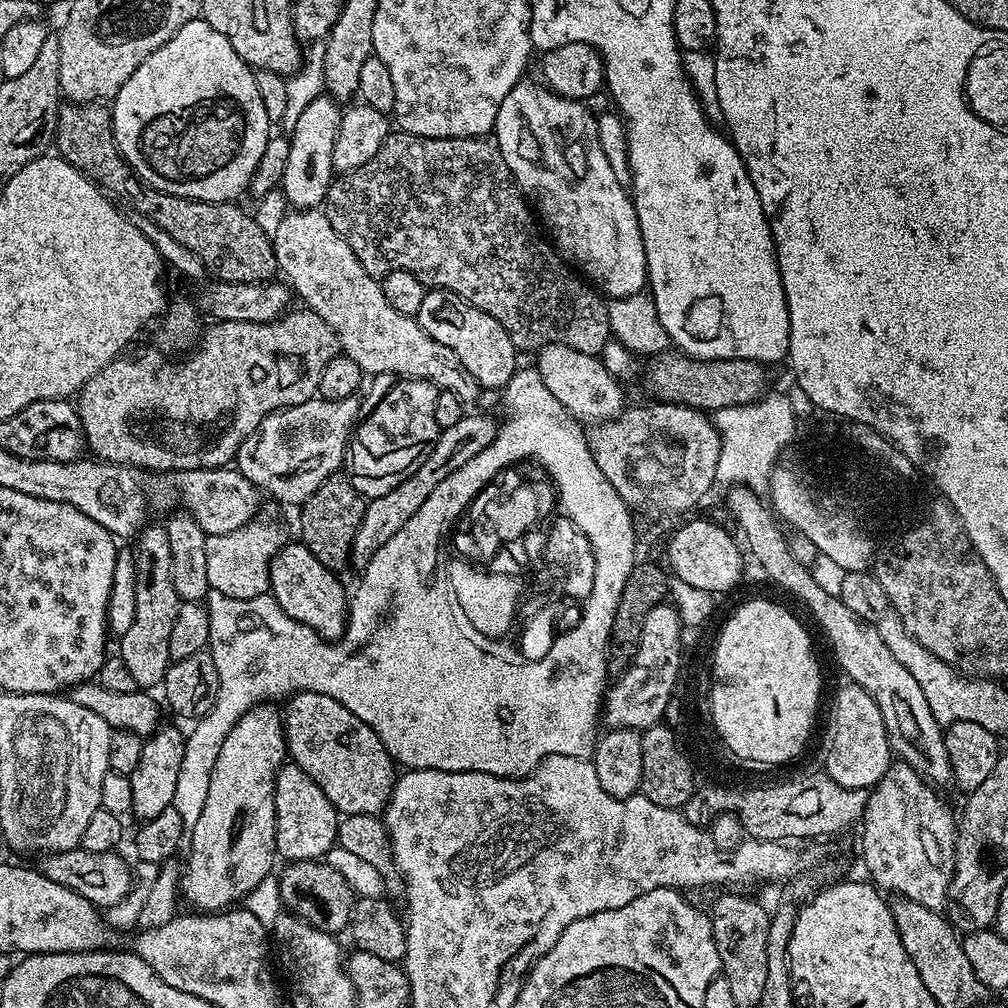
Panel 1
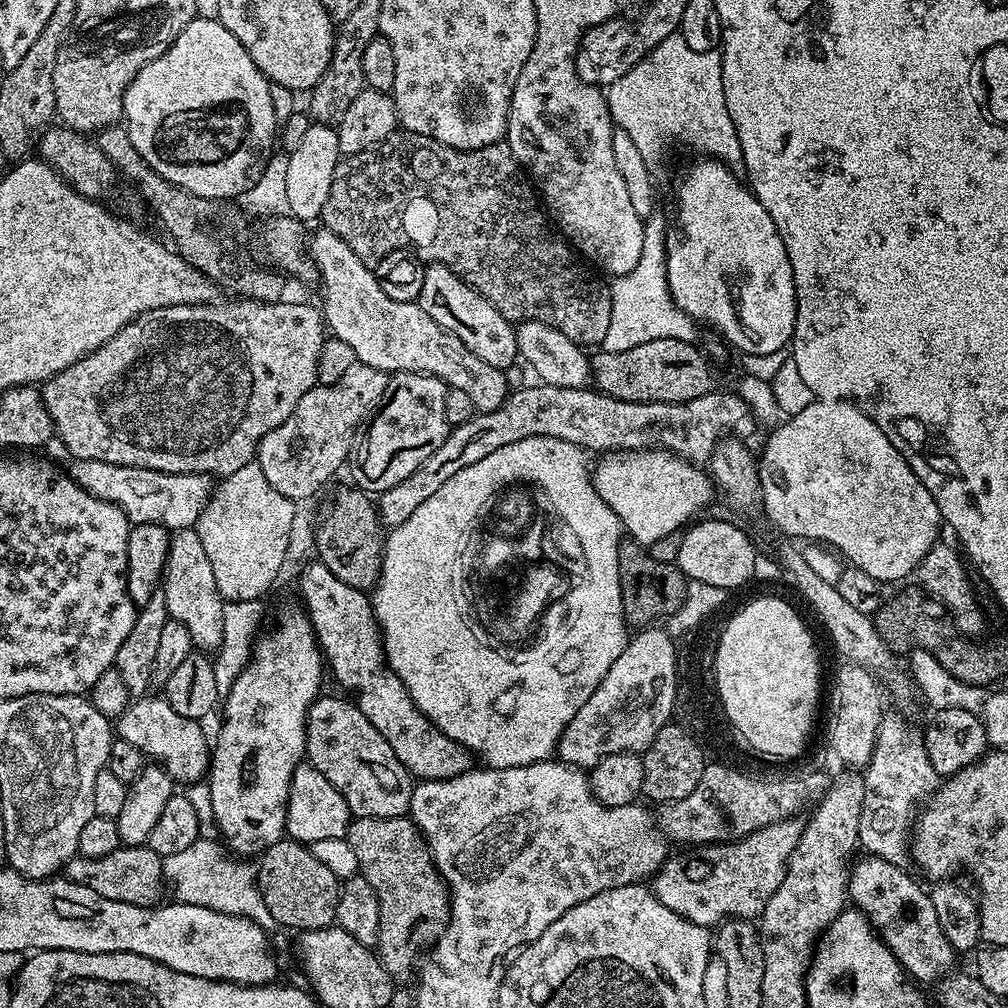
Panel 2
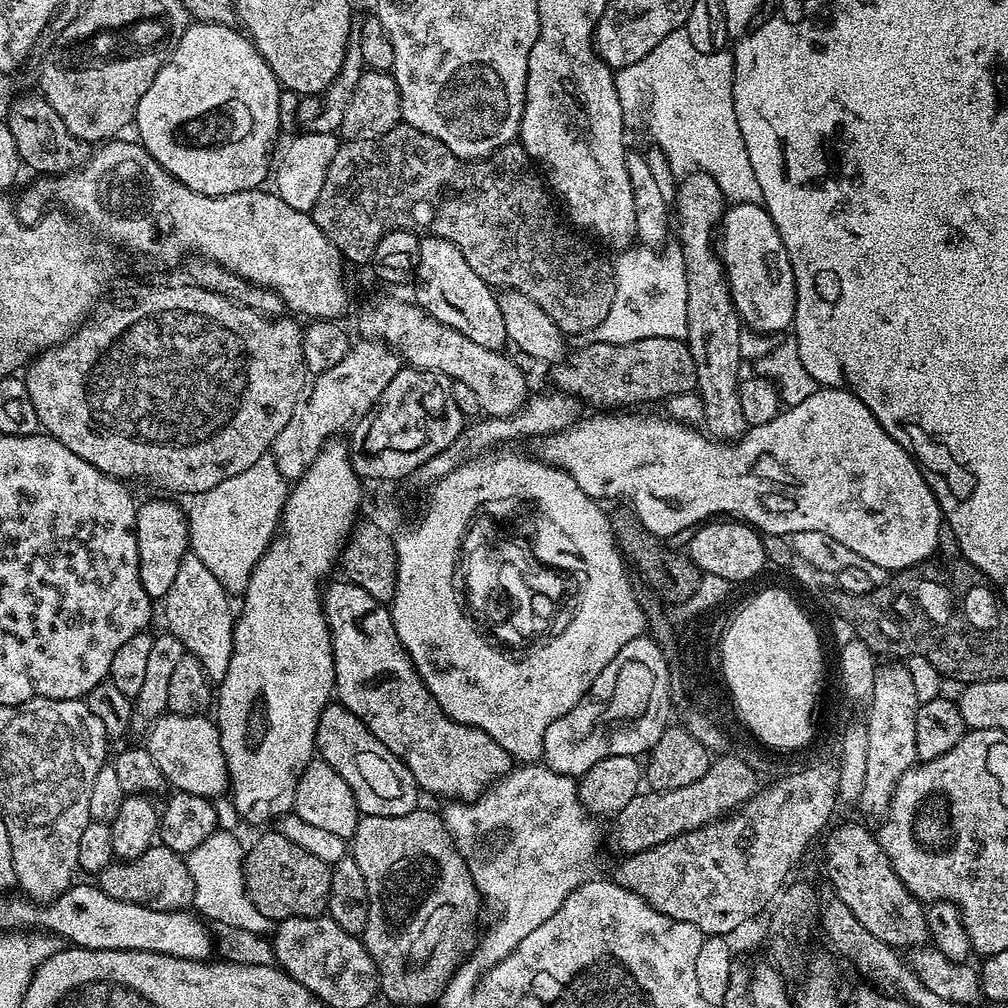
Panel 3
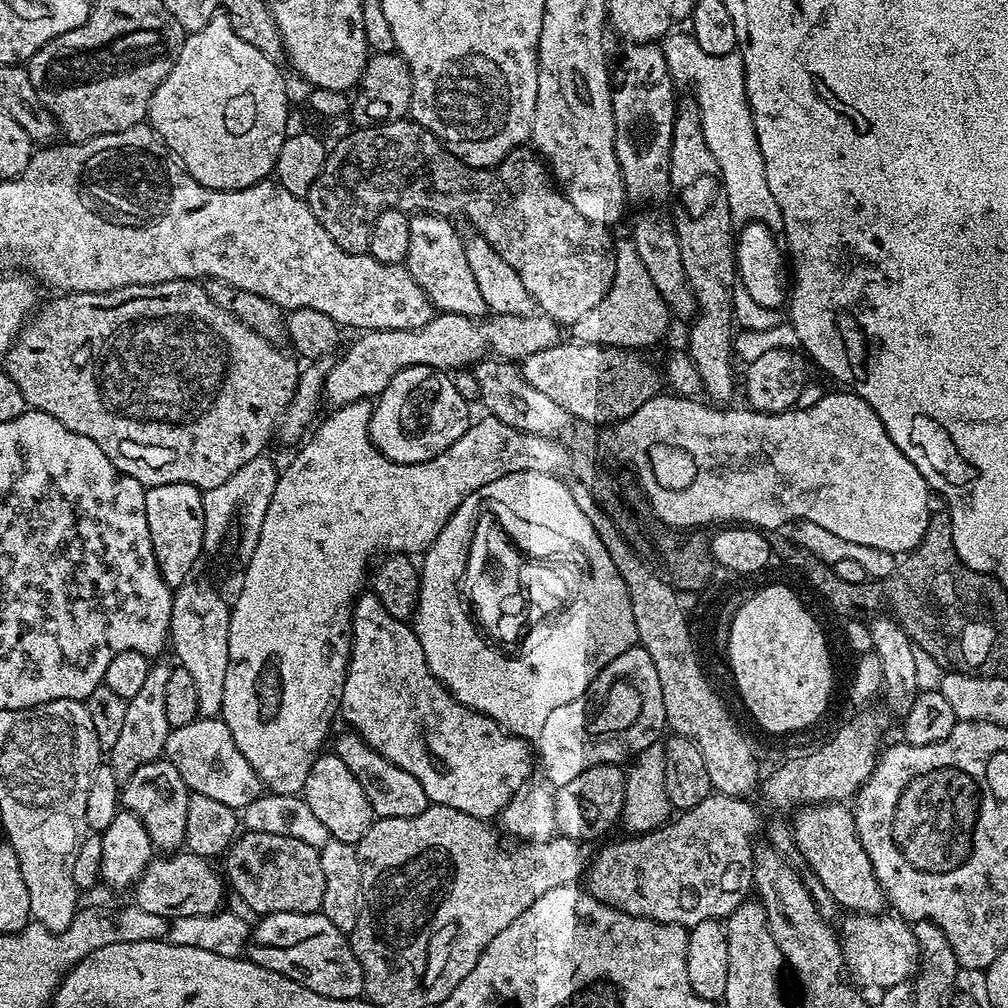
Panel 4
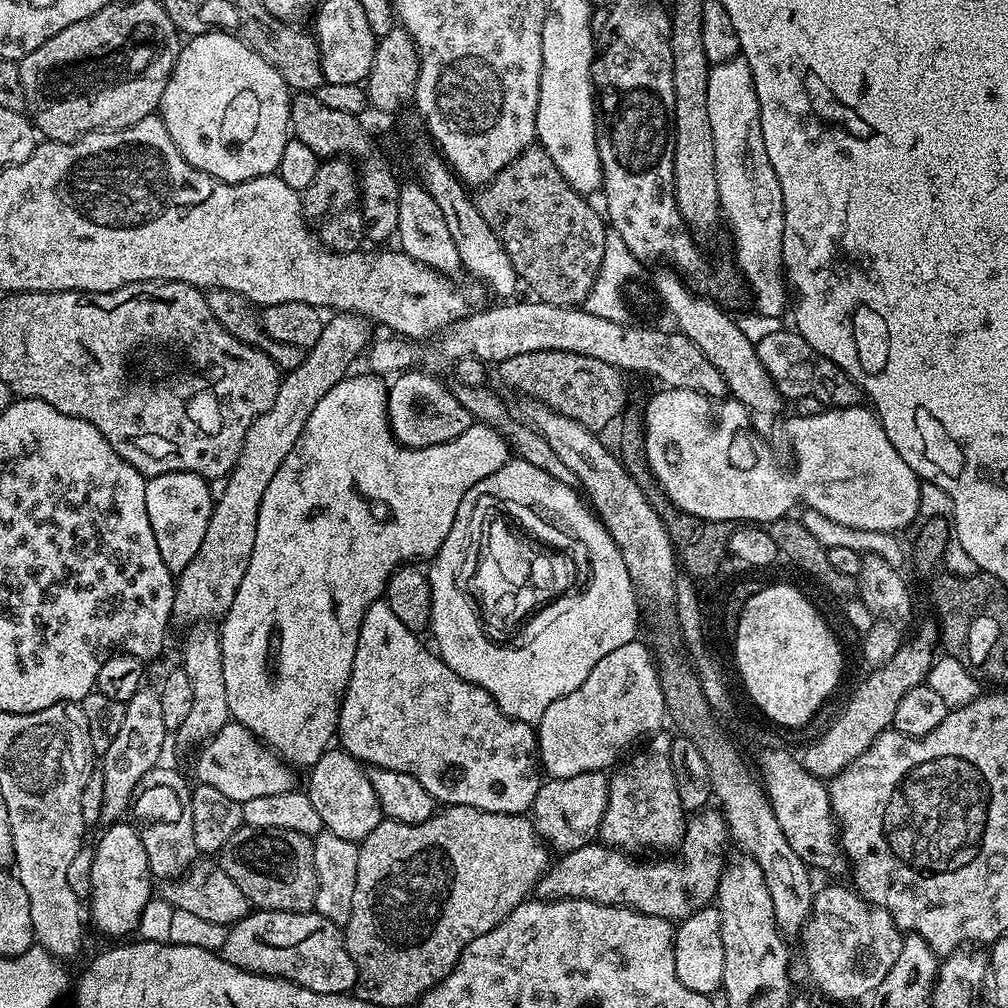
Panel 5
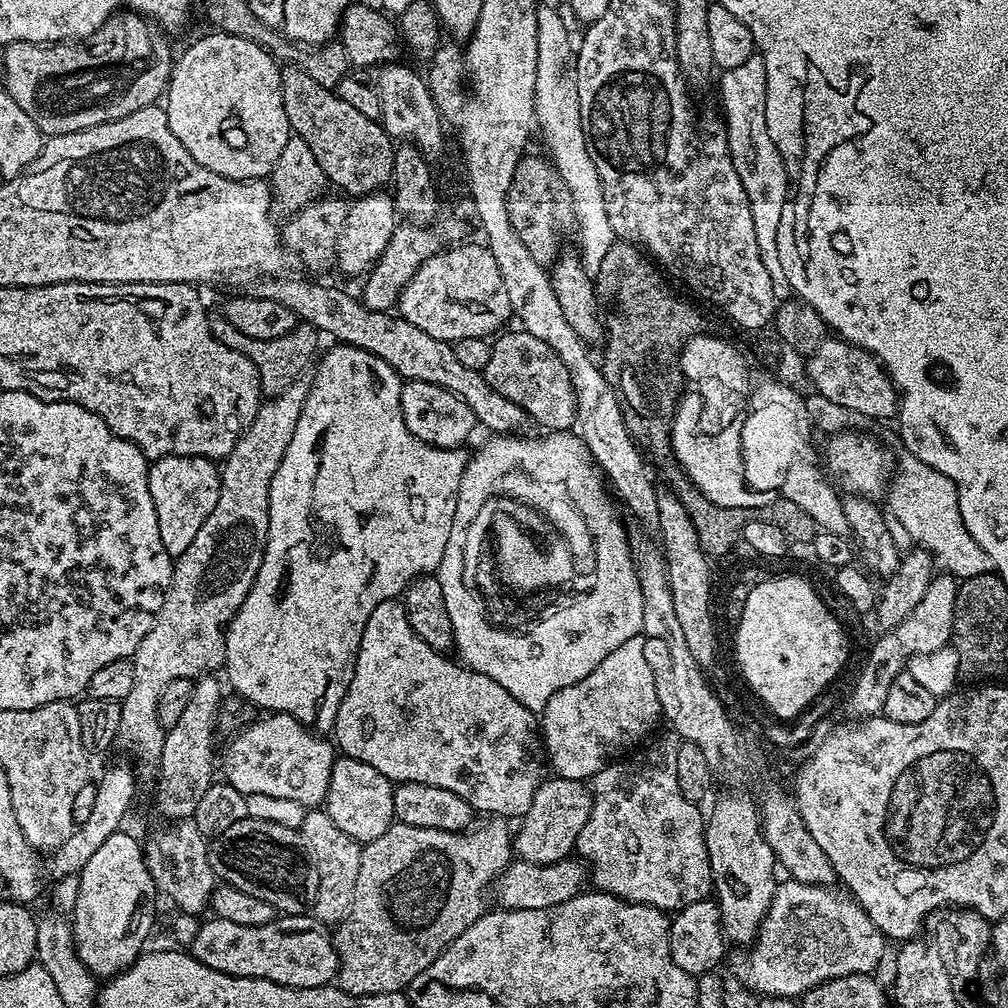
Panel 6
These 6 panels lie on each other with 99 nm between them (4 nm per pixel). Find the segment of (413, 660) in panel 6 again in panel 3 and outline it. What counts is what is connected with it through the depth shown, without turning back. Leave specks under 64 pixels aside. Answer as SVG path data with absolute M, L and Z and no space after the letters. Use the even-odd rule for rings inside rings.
M340 578L340 581L337 582L337 584L329 583L327 587L323 589L322 592L322 607L324 609L324 617L328 620L328 629L330 630L330 634L332 635L332 653L334 654L334 674L336 675L336 691L334 693L335 699L339 701L339 703L344 705L344 708L346 710L350 710L352 713L354 713L355 716L358 717L362 723L368 727L370 730L370 734L374 734L374 738L378 738L378 742L382 742L382 746L386 746L386 750L390 750L390 754L394 754L400 761L402 761L405 766L410 770L410 774L412 777L416 779L417 785L421 789L424 788L428 792L433 792L436 796L448 796L444 798L451 798L453 801L456 802L471 802L476 799L477 796L480 796L482 793L487 792L489 788L492 787L493 784L496 783L497 780L501 780L504 776L507 776L510 769L513 767L514 761L511 756L508 755L508 752L506 750L502 750L502 746L498 746L498 742L494 742L494 738L490 738L490 734L486 734L482 730L478 730L477 728L471 728L470 726L466 726L465 724L459 724L458 722L454 722L447 714L441 710L441 708L438 706L438 702L434 697L432 697L428 693L428 687L424 685L422 682L422 678L419 674L416 672L416 668L412 665L412 659L408 657L408 651L405 650L402 645L400 645L400 639L398 638L398 634L394 630L394 622L392 621L392 614L389 608L389 605L387 603L375 600L374 598L370 598L370 594L366 594L366 590L362 590L362 586L358 586L357 584L350 584L348 583L347 579Z

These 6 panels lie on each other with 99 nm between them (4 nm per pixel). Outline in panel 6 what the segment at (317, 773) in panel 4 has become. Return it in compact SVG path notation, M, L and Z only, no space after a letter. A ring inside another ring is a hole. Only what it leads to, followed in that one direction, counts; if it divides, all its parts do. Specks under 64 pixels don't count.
M341 755L330 770L330 784L322 808L330 814L330 818L334 818L334 826L338 826L342 834L350 834L350 838L362 846L369 844L374 842L374 838L386 834L396 820L393 781L378 774L374 766L366 766L366 762Z

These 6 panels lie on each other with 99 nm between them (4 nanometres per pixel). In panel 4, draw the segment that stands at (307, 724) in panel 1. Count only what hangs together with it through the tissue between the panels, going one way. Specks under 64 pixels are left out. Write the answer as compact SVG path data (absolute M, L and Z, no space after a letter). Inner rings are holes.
M344 730L336 740L334 754L342 758L342 762L350 766L354 778L362 782L362 790L366 790L366 798L370 798L370 806L377 817L410 818L414 814L422 814L422 810L428 808L430 801L418 778L406 774L406 770L394 766L394 762L374 751L369 744L360 739L357 732Z

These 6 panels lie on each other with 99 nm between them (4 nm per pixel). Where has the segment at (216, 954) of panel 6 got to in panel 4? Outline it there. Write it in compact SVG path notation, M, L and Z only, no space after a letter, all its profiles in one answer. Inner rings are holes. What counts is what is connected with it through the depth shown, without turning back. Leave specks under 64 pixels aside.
M279 912L259 917L255 922L246 949L247 959L326 998L354 1000L364 996L364 975L352 949L352 941L323 912Z

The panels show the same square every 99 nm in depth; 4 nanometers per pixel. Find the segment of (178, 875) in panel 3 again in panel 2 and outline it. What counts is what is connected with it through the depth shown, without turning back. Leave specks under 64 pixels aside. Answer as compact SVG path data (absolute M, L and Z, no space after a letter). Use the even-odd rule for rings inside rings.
M122 846L114 850L114 854L106 854L106 858L73 858L64 865L62 872L67 879L76 884L85 884L94 890L94 894L102 894L102 898L110 898L114 902L150 908L159 905L162 900L160 886L165 883L162 858L147 846Z

